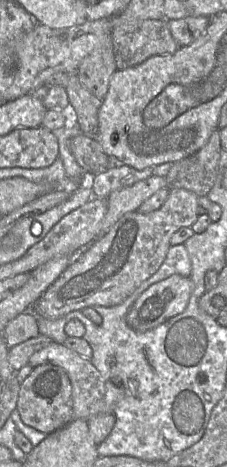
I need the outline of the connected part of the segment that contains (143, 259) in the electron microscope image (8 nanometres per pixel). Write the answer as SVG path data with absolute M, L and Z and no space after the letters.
M178 188L171 189L163 205L155 211L124 214L106 233L77 254L34 303L32 310L47 319L58 319L73 310L122 303L159 269L171 246L172 235L181 227L193 225L198 217L198 206L198 195Z

